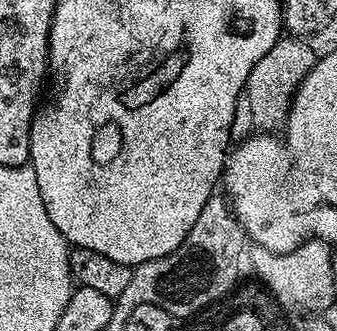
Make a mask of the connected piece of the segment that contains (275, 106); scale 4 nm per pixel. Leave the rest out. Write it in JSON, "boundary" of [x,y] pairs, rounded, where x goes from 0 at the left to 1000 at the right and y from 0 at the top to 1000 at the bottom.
{"boundary":[[[840,115],[748,199],[748,224],[736,224],[736,248],[724,269],[724,314],[742,323],[742,350],[769,375],[769,390],[813,393],[813,384],[846,366],[861,335],[861,311],[872,305],[872,281],[896,254],[896,239],[920,221],[938,172],[926,139],[896,115]]]}

